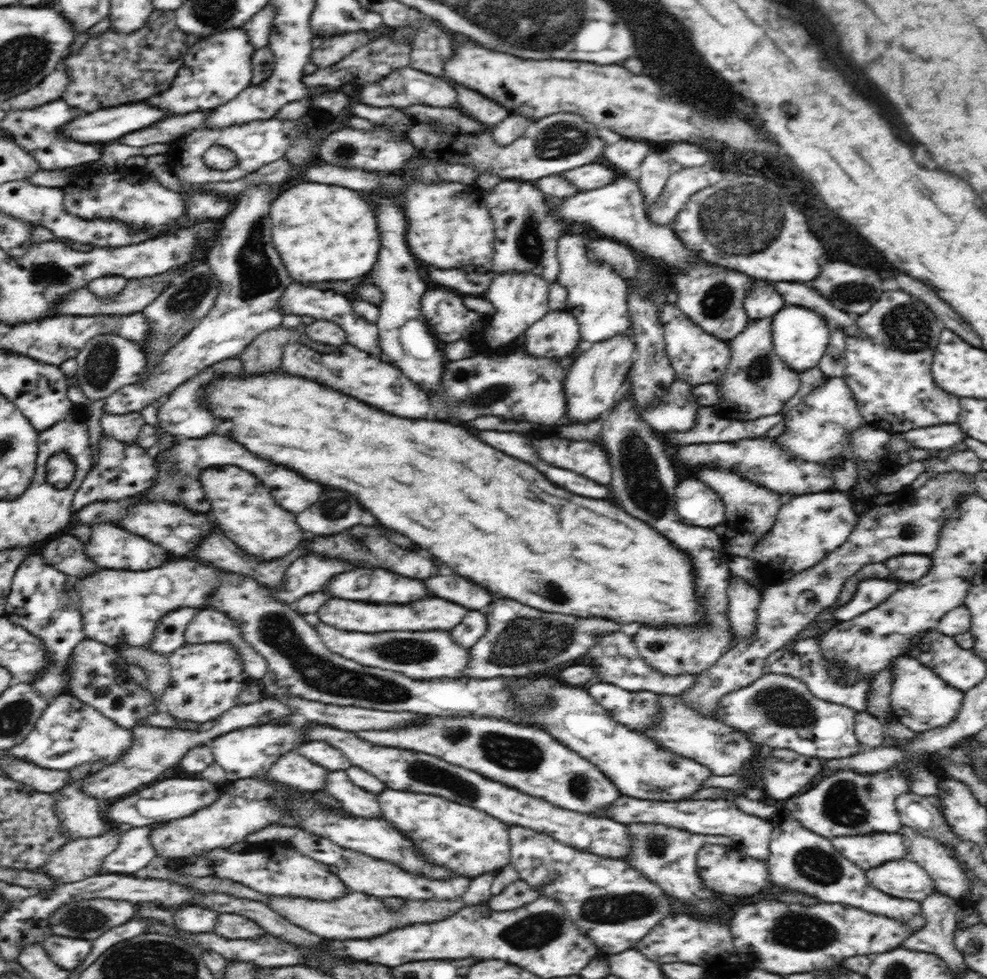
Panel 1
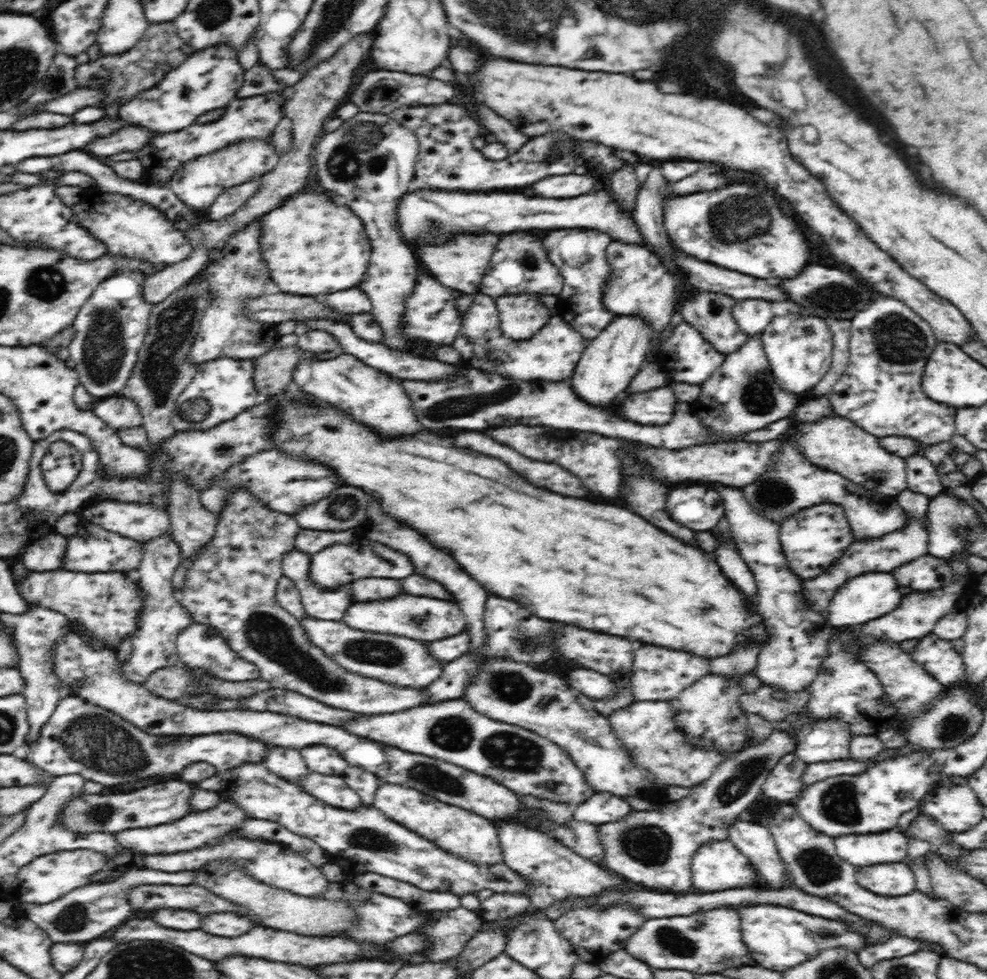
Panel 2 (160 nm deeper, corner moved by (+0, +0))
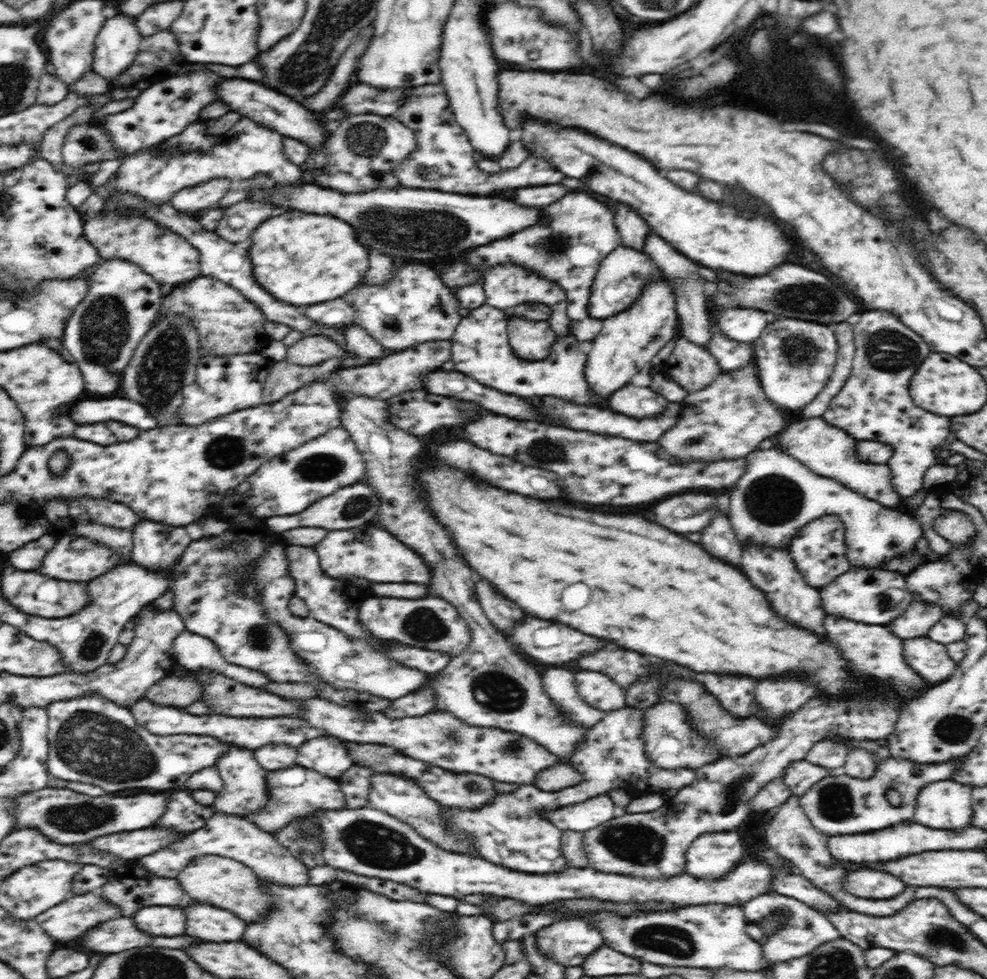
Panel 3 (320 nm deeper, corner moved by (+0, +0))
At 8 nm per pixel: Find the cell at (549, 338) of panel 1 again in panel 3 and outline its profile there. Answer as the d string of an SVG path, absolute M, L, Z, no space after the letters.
M482 304L474 308L456 327L452 335L452 360L455 370L471 376L488 388L524 398L544 398L555 396L574 404L590 404L602 406L604 398L590 392L590 383L584 377L586 355L580 351L578 340L572 333L570 336L556 337L550 354L544 360L522 360L513 353L507 335L507 311Z

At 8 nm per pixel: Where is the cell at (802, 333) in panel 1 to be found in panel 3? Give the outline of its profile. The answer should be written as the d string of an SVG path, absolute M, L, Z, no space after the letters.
M791 318L768 323L752 343L757 375L766 396L786 412L804 409L820 394L836 364L838 343L827 325Z

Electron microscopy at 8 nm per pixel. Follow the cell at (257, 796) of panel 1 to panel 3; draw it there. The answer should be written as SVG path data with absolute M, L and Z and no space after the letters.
M144 828L142 830L133 830L130 832L119 832L109 835L104 835L87 842L88 846L107 852L114 858L121 858L124 861L137 860L144 856L148 856L162 850L172 844L176 838L184 836L174 836L177 834L175 830L164 830L158 828Z

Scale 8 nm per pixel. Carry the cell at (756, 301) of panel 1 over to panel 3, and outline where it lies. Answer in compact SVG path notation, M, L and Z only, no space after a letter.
M751 308L723 309L717 320L717 329L730 340L752 344L766 328L768 316L766 312Z

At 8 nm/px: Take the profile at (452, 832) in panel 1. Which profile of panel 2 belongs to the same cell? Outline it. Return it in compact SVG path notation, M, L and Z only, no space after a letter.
M382 784L374 796L372 806L382 811L390 820L416 832L443 851L458 858L478 865L503 862L501 844L492 819L488 820L484 816L474 814L464 808L456 808L451 804L442 804L440 800L432 796L426 796L422 792L418 794L414 788L406 788L400 784Z

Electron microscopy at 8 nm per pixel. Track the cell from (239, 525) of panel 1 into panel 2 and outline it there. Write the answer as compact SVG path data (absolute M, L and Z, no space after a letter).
M232 489L226 492L226 506L222 508L222 512L219 513L219 521L216 525L216 532L213 539L210 540L210 544L206 546L204 552L200 552L198 556L193 560L193 565L187 570L184 584L181 586L180 591L177 594L176 601L180 603L190 614L193 622L196 624L205 624L212 628L217 628L217 631L221 633L224 640L230 645L230 648L237 652L237 655L244 660L250 661L255 664L262 674L264 680L268 680L272 684L272 688L286 688L286 690L294 690L294 692L300 692L304 696L310 696L326 706L332 706L332 708L342 708L342 710L350 710L350 712L360 712L360 714L388 714L388 712L400 712L400 710L408 710L408 708L421 707L427 704L428 695L424 693L423 689L410 689L396 687L393 684L376 680L375 678L366 678L360 676L358 672L348 672L345 668L342 668L340 664L334 662L332 656L328 656L320 647L314 646L305 633L305 629L302 628L301 618L295 617L290 614L286 609L281 607L277 601L277 584L280 577L282 577L282 558L284 554L294 548L294 536L300 532L300 526L296 524L294 518L286 516L286 514L278 514L275 510L268 510L268 507L264 508L258 500L252 498L253 494L246 489Z

